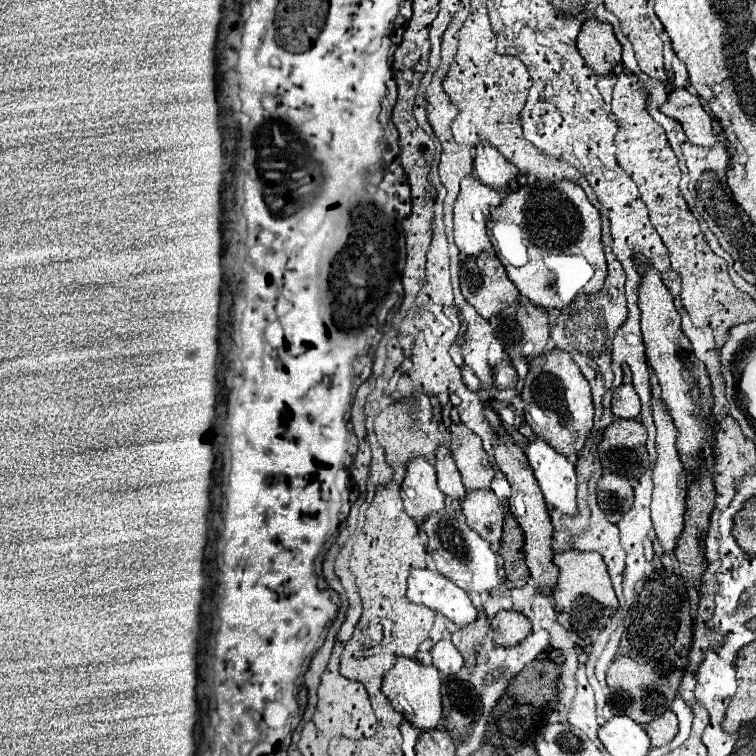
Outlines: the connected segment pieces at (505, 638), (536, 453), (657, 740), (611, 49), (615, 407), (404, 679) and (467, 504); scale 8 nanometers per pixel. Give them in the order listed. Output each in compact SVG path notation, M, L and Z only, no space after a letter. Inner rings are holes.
M501 610L491 620L491 632L497 646L515 646L531 634L531 622L519 612Z
M539 436L527 444L525 454L545 496L545 502L567 516L575 516L575 466Z
M667 710L659 718L655 718L653 722L649 722L645 726L645 732L649 734L653 746L665 746L677 734L677 716L671 710Z
M589 18L583 22L577 36L579 54L597 74L611 74L621 62L621 44L609 22Z
M621 384L615 390L611 410L613 410L613 416L617 416L617 418L637 418L639 416L641 404L639 404L637 392L633 390L631 384Z
M397 656L395 664L391 670L385 672L383 676L383 684L381 684L381 692L389 698L391 706L401 712L405 716L405 720L409 720L415 728L419 730L431 730L439 724L441 716L443 716L443 708L441 708L441 678L439 678L439 670L433 664L423 664L415 658L405 658L405 656ZM397 694L403 694L405 700L409 702L409 710L405 710L399 700Z
M467 490L461 504L467 518L467 526L491 544L499 544L503 532L503 506L493 490Z

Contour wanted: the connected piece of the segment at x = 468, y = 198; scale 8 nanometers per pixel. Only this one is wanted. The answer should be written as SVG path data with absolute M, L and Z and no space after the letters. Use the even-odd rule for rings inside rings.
M475 176L461 178L461 192L453 206L455 244L465 254L493 250L487 236L489 208L501 204L501 192L481 184Z

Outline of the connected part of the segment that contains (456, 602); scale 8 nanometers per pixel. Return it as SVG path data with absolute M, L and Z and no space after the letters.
M413 568L407 578L407 596L411 602L447 616L457 626L467 626L477 618L477 610L467 592L437 570Z

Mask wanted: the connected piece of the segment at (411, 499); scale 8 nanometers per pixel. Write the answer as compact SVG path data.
M423 456L409 460L407 474L401 484L401 498L405 510L417 524L423 524L425 516L443 510L445 496L437 486L435 468Z

